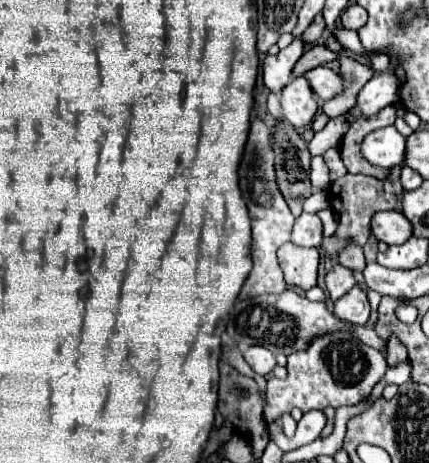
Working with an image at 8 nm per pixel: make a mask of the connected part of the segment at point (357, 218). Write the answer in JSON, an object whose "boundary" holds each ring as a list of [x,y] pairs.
{"boundary":[[[399,165],[389,169],[389,175],[385,179],[375,179],[375,177],[367,177],[367,175],[343,175],[341,179],[337,179],[331,187],[329,187],[329,203],[335,209],[335,213],[339,215],[339,227],[335,231],[333,237],[327,237],[323,241],[323,249],[329,255],[337,255],[341,249],[345,249],[349,243],[357,243],[359,247],[363,247],[369,239],[369,221],[377,211],[391,211],[397,209],[397,203],[403,195],[403,185],[401,185],[401,177],[399,177]]]}

